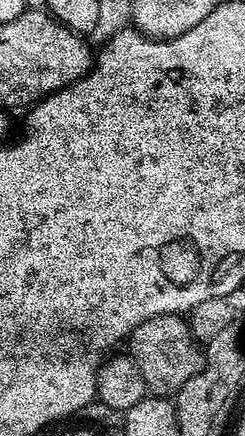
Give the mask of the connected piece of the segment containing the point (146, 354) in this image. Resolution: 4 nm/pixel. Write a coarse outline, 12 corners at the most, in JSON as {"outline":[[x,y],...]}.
{"outline":[[182,315],[141,322],[129,355],[152,396],[173,398],[203,369]]}

